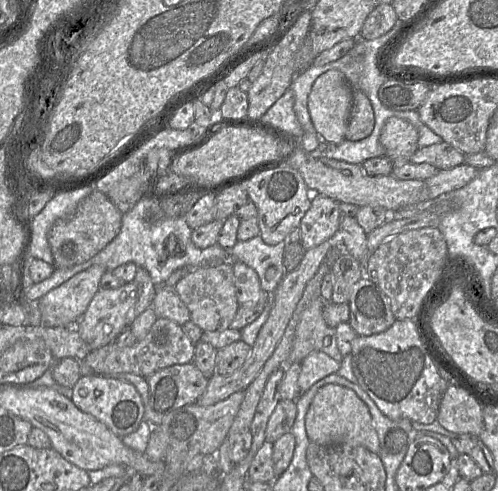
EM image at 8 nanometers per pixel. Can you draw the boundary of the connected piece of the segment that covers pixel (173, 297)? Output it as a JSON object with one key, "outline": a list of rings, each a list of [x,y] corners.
{"outline":[[[156,285],[156,295],[150,306],[156,312],[157,317],[163,317],[184,325],[190,321],[190,312],[181,300],[174,287]]]}

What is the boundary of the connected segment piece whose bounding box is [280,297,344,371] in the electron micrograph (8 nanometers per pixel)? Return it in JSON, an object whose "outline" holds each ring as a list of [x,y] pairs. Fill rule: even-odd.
{"outline":[[[322,297],[315,298],[302,312],[291,353],[285,365],[280,368],[286,371],[287,365],[301,363],[313,351],[322,351],[341,363],[344,356],[337,346],[335,328],[330,327],[323,317],[325,302]]]}

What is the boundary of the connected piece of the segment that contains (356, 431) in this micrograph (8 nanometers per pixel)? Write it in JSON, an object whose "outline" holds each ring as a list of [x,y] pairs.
{"outline":[[[326,384],[315,394],[305,418],[306,432],[311,442],[320,445],[351,444],[363,446],[379,454],[381,445],[366,403],[354,390],[339,384]]]}

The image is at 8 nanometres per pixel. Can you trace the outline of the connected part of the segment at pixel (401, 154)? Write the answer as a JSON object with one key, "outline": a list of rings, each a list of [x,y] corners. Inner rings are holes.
{"outline":[[[389,118],[383,126],[379,141],[385,149],[385,156],[395,165],[410,161],[418,148],[418,130],[409,122],[398,118]]]}

